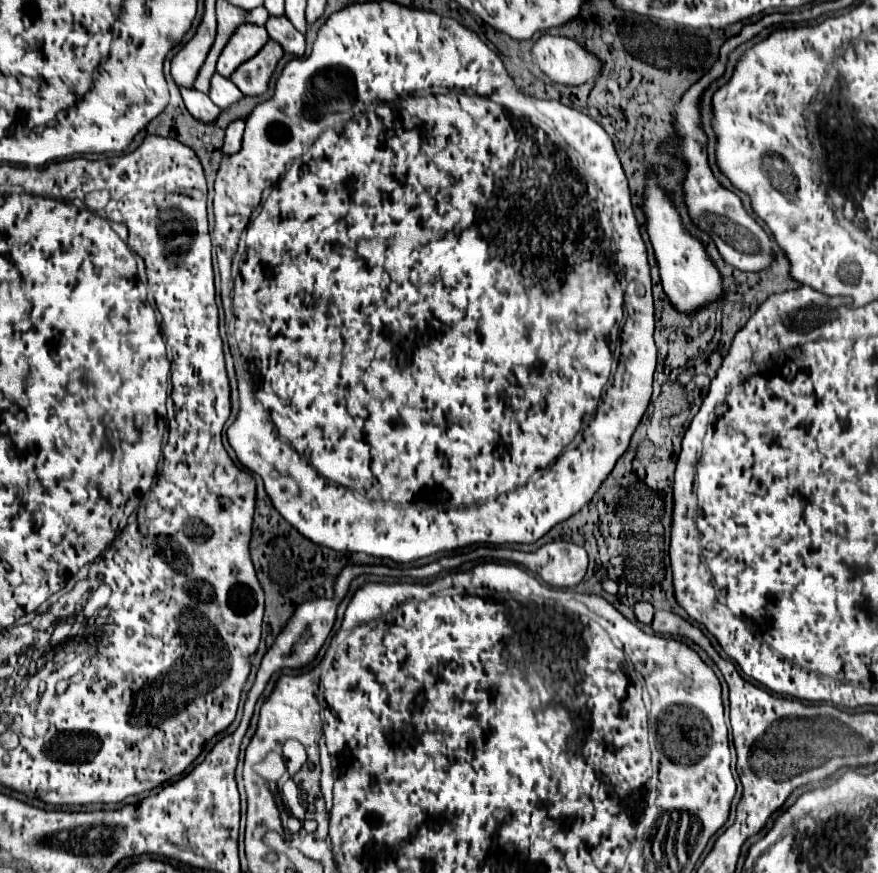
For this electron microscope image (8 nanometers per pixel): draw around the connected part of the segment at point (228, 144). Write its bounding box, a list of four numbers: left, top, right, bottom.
[223,118,245,154]

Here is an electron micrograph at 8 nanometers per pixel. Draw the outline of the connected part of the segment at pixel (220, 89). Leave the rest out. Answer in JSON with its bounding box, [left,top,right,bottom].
[209,74,241,108]

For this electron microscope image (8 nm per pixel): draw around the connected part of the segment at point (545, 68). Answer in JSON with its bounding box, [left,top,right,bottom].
[531,34,599,84]

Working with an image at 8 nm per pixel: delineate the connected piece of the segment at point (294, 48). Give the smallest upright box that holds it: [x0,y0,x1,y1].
[265,16,305,56]

